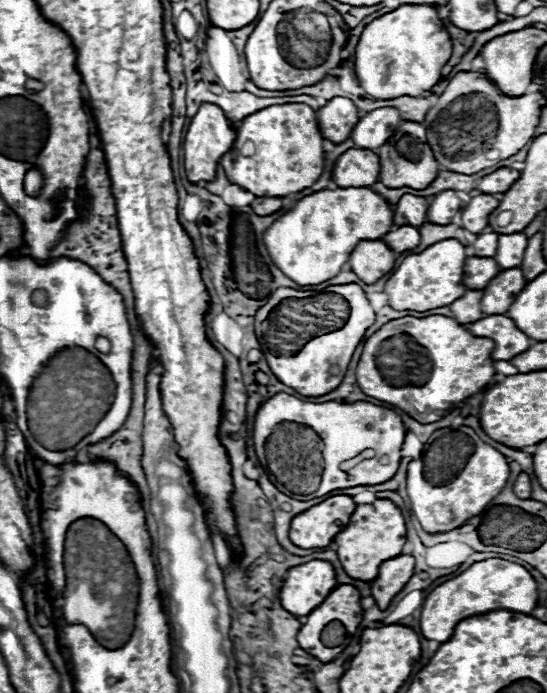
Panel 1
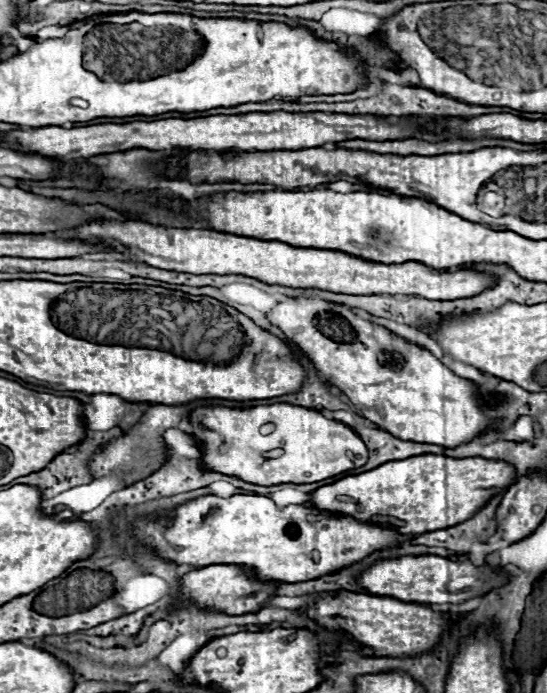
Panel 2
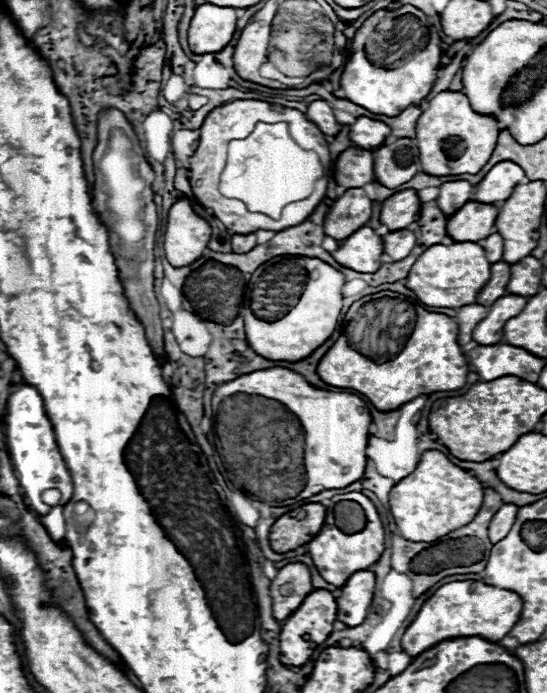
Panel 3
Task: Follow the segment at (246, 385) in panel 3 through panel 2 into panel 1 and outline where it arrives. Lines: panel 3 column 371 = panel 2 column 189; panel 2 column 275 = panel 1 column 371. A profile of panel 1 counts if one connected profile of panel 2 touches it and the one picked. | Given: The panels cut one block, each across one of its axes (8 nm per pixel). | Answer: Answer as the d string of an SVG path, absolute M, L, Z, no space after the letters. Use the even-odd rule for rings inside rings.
M278 392L272 398L268 398L266 402L260 404L256 416L254 416L254 428L252 428L252 440L254 450L258 458L266 458L265 444L267 442L272 428L278 422L300 422L306 426L312 426L312 430L316 430L316 434L320 434L322 442L324 442L324 474L320 480L320 488L309 496L291 494L290 496L296 500L308 501L318 498L332 492L332 490L340 490L340 488L354 488L354 486L374 486L374 484L382 484L386 480L390 480L400 464L400 448L404 444L404 436L406 436L406 428L400 420L400 416L392 410L386 410L382 406L374 406L370 402L352 402L352 404L338 404L338 402L302 402L290 394ZM362 450L376 450L376 456L370 460L362 460L358 466L350 468L350 470L340 470L340 462L354 458L358 452Z

